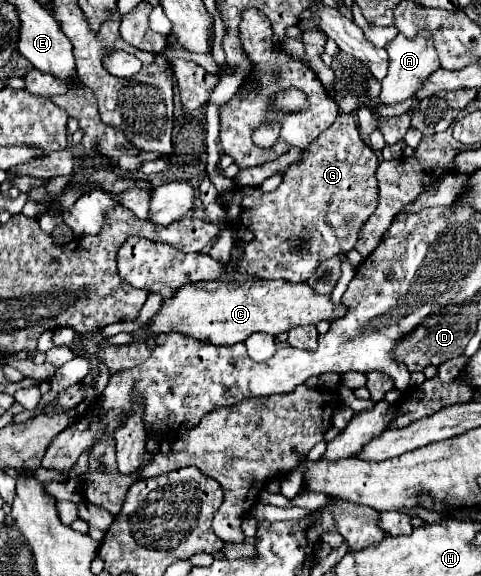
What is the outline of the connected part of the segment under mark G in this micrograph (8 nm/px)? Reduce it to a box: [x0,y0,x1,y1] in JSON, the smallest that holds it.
[217,114,377,282]

